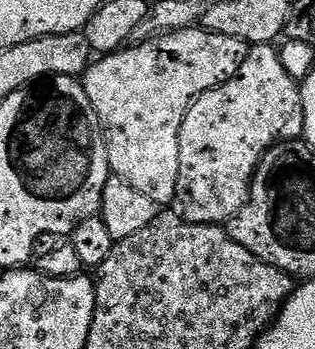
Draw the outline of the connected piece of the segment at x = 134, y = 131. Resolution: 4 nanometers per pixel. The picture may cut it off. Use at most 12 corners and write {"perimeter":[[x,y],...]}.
{"perimeter":[[198,26],[91,61],[110,173],[175,201],[180,128],[247,43]]}

